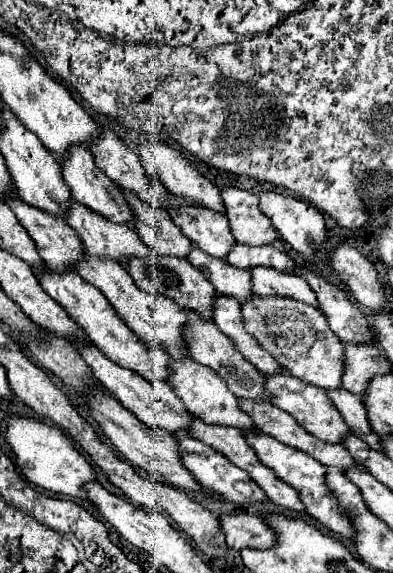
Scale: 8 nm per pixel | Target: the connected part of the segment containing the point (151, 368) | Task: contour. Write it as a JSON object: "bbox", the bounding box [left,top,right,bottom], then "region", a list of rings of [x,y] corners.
{"bbox":[38,271,170,383],"region":[[[48,271],[48,275],[38,277],[40,285],[48,291],[48,295],[58,301],[66,313],[90,335],[90,341],[108,357],[112,359],[112,363],[122,365],[124,369],[132,369],[134,373],[146,377],[148,381],[154,383],[162,383],[168,381],[168,361],[170,355],[164,351],[162,345],[150,345],[146,347],[126,325],[124,321],[116,315],[116,311],[112,309],[112,305],[108,303],[108,299],[94,287],[88,285],[78,273],[70,271],[70,273],[56,273],[56,271]]]}

